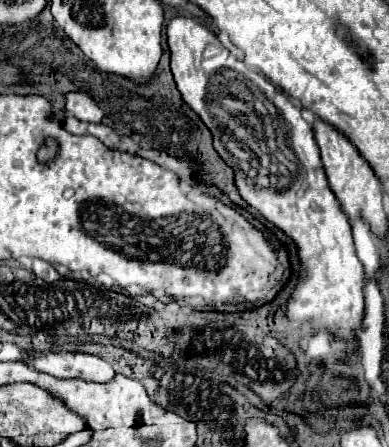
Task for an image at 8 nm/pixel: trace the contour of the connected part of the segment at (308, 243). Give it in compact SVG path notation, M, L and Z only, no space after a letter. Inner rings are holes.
M186 16L172 18L168 22L166 36L168 36L170 54L172 54L170 68L172 68L176 86L182 98L186 100L186 104L190 104L190 108L194 108L194 112L198 112L202 122L210 128L214 136L216 152L226 160L226 164L234 168L234 178L236 178L240 196L250 206L258 208L266 220L282 228L300 250L300 262L304 268L304 274L288 302L288 318L302 320L302 322L314 320L316 330L334 328L334 334L338 338L352 340L356 344L352 330L358 328L362 322L362 314L364 314L362 288L366 284L366 274L354 250L348 216L344 214L338 198L328 186L312 126L302 118L300 106L296 106L286 94L280 94L268 82L256 80L256 76L262 76L262 74L246 68L226 48L222 48L222 52L218 52L216 56L208 58L206 48L210 44L220 44L220 40L204 24L198 24L194 18L186 18Z

